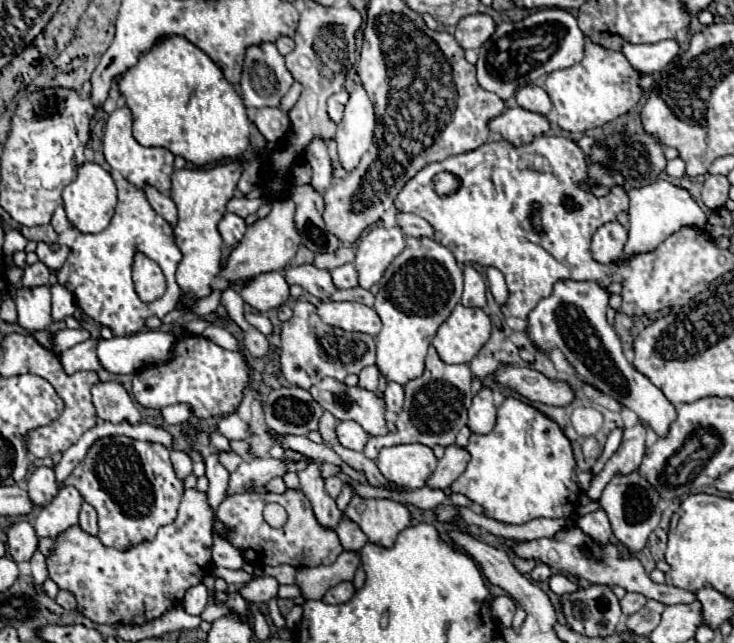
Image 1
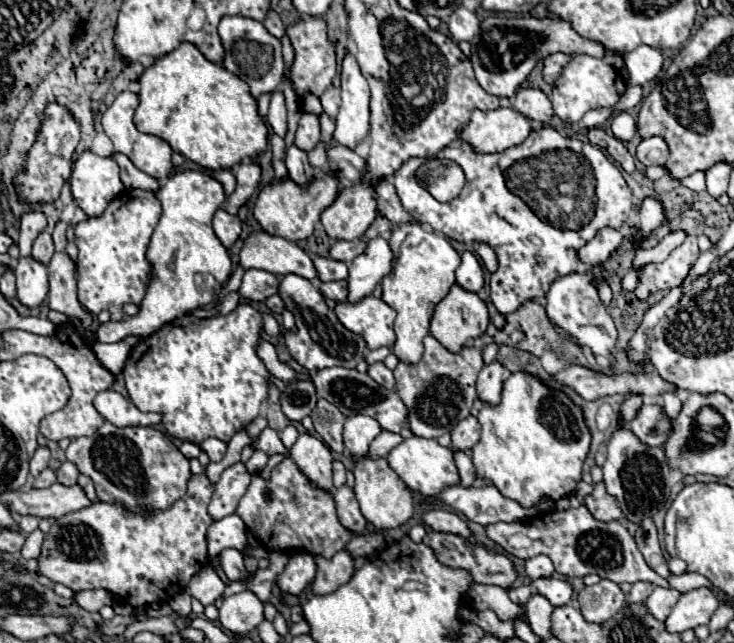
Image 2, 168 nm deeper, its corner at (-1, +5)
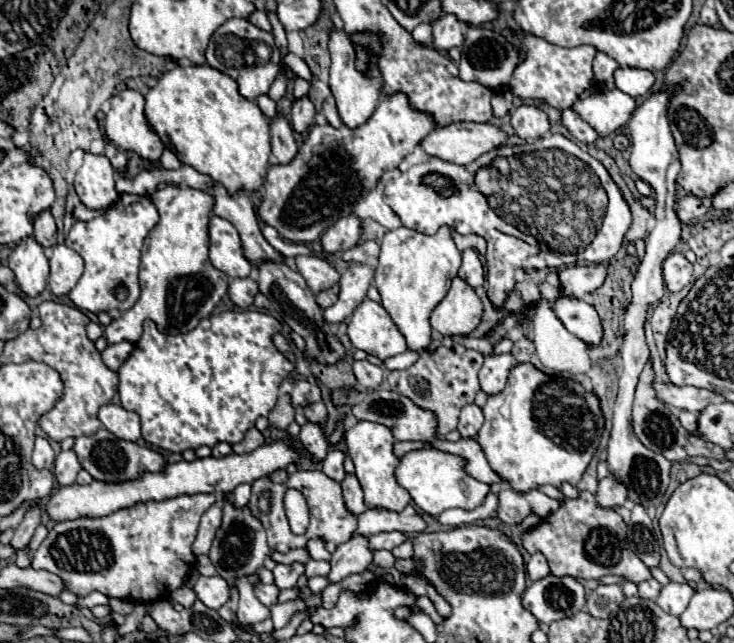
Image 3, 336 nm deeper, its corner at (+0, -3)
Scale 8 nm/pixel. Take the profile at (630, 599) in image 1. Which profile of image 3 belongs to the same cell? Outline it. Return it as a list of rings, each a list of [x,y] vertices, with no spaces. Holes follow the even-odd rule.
[[[651,578],[649,582],[641,582],[641,584],[637,584],[637,588],[639,588],[639,592],[637,592],[639,598],[655,600],[657,594],[659,594],[659,590],[661,590],[661,584],[659,584],[655,578]]]

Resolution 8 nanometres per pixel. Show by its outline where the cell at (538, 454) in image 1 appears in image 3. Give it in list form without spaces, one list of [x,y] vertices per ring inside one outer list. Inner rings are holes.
[[[515,364],[511,368],[507,386],[501,394],[489,396],[483,406],[485,422],[477,434],[477,442],[483,448],[493,472],[505,480],[515,492],[529,492],[539,486],[551,484],[561,488],[563,482],[577,486],[585,468],[589,466],[603,432],[603,414],[599,410],[599,400],[591,390],[585,390],[579,382],[561,380],[539,372],[531,364]]]

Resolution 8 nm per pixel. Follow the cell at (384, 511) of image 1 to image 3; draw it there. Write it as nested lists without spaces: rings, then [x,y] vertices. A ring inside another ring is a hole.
[[[357,422],[345,432],[345,442],[347,442],[347,454],[351,456],[355,464],[355,476],[365,492],[365,506],[375,508],[375,510],[401,512],[405,504],[411,502],[411,496],[405,488],[397,484],[395,474],[393,474],[399,458],[395,458],[391,452],[391,446],[395,442],[391,430],[375,422]]]

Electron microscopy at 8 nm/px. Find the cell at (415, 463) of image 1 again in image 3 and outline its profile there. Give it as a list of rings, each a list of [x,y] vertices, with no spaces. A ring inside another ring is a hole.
[[[411,450],[399,458],[399,466],[395,470],[395,478],[399,486],[403,486],[413,502],[427,514],[439,516],[447,508],[463,508],[473,510],[483,504],[489,494],[489,484],[477,482],[463,470],[463,460],[459,456],[441,452],[441,450]]]

